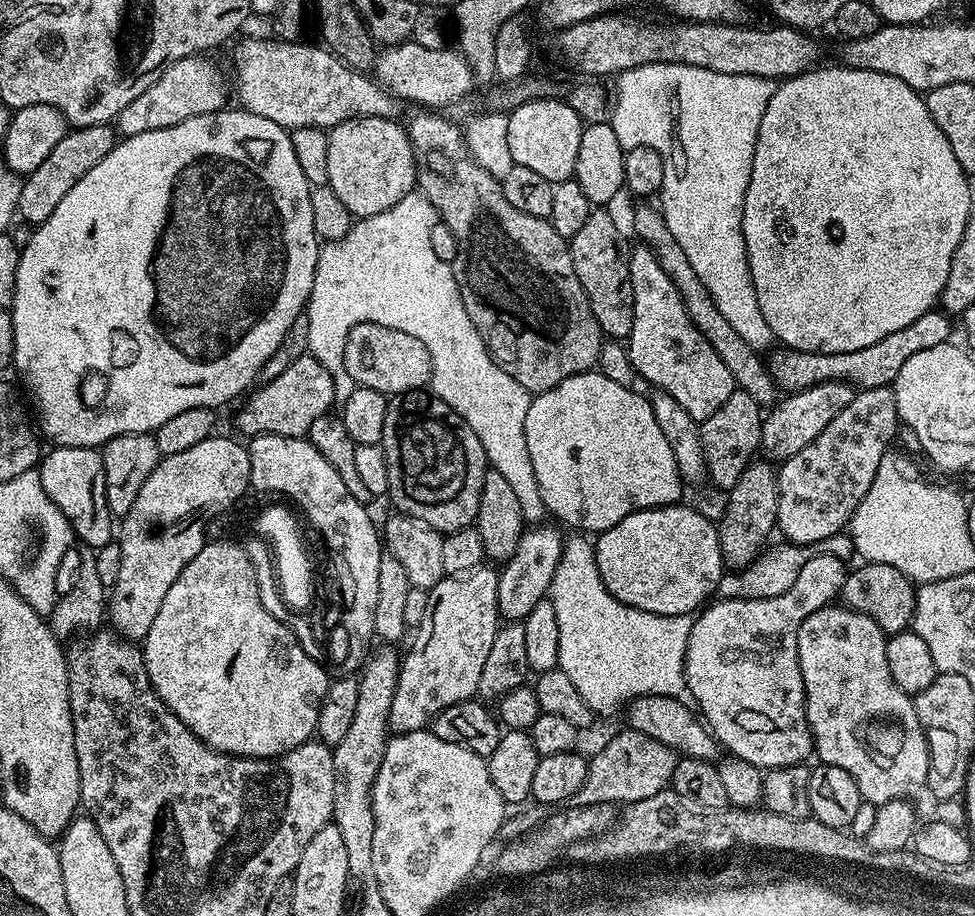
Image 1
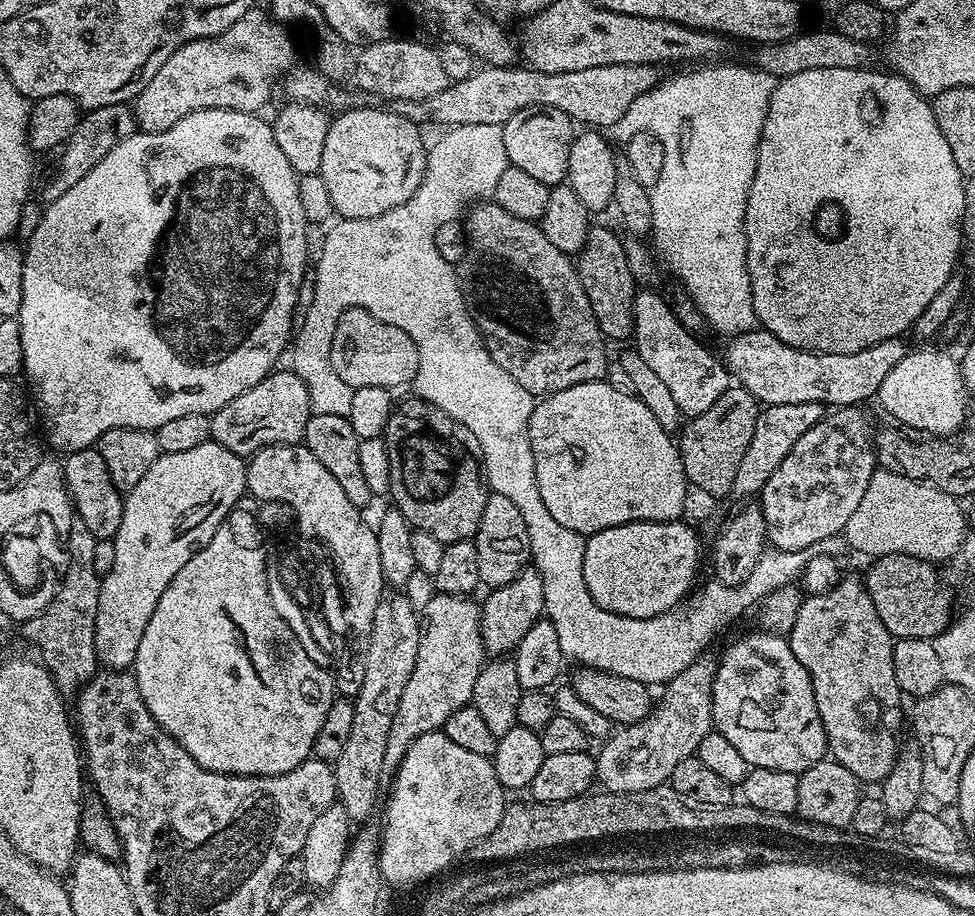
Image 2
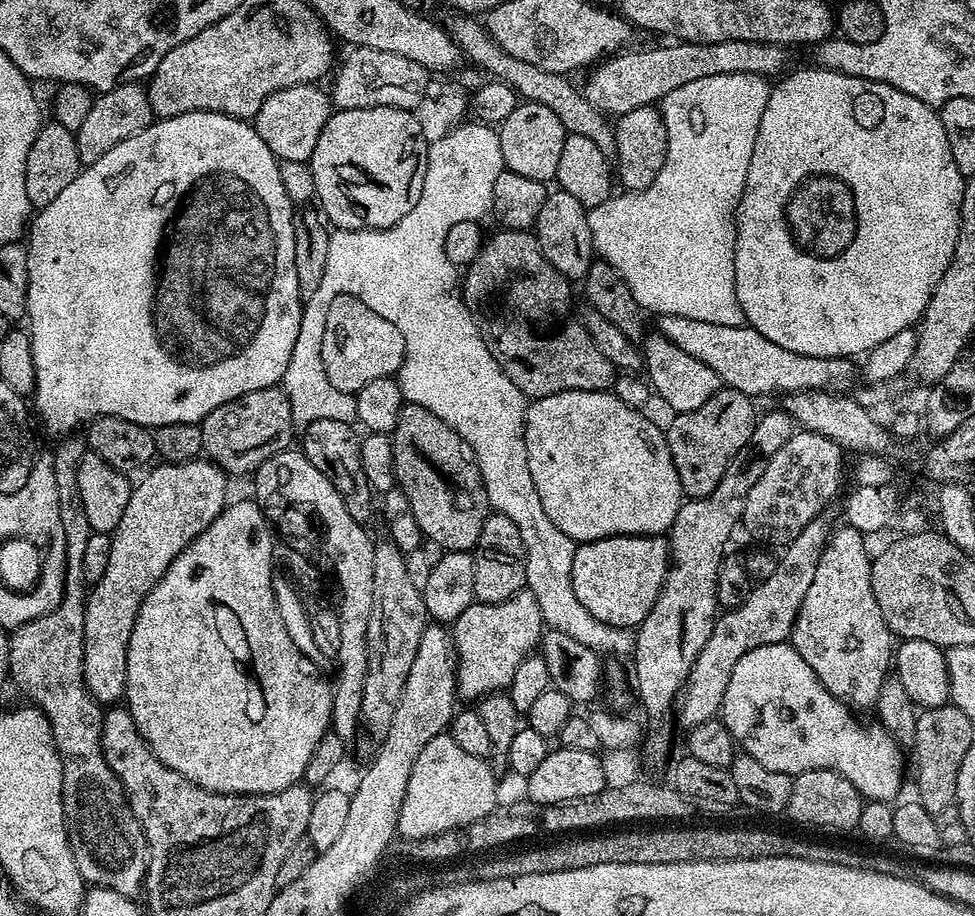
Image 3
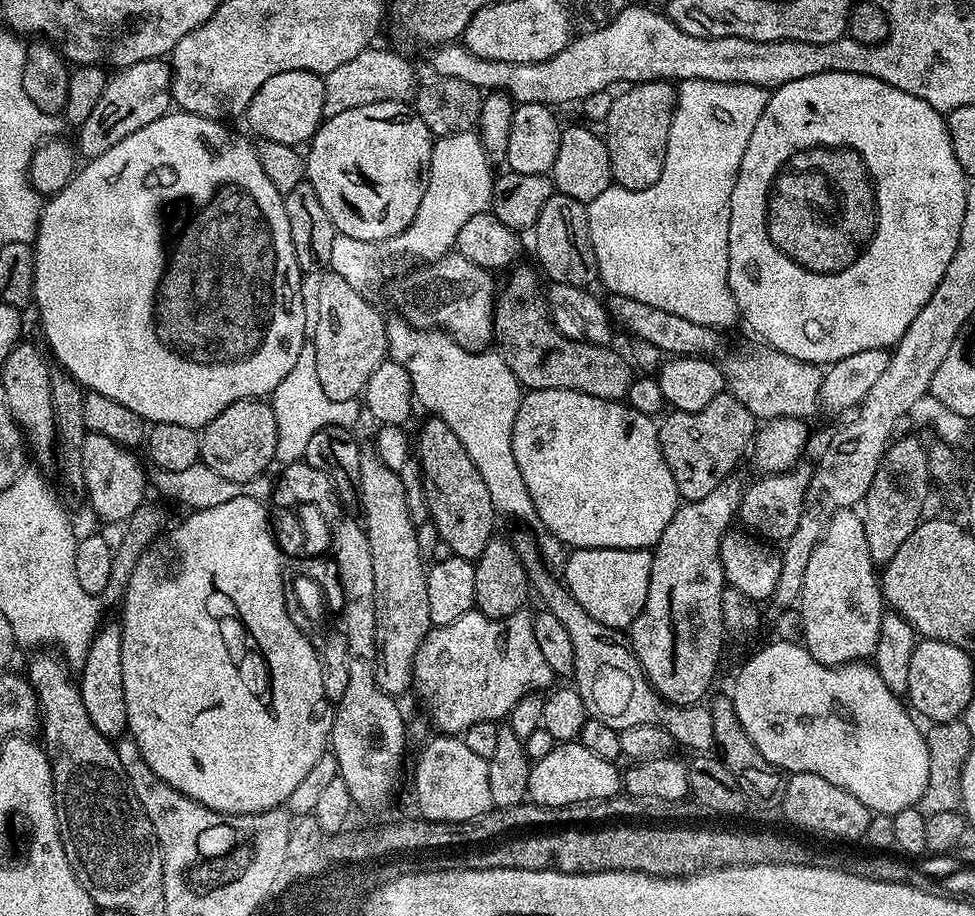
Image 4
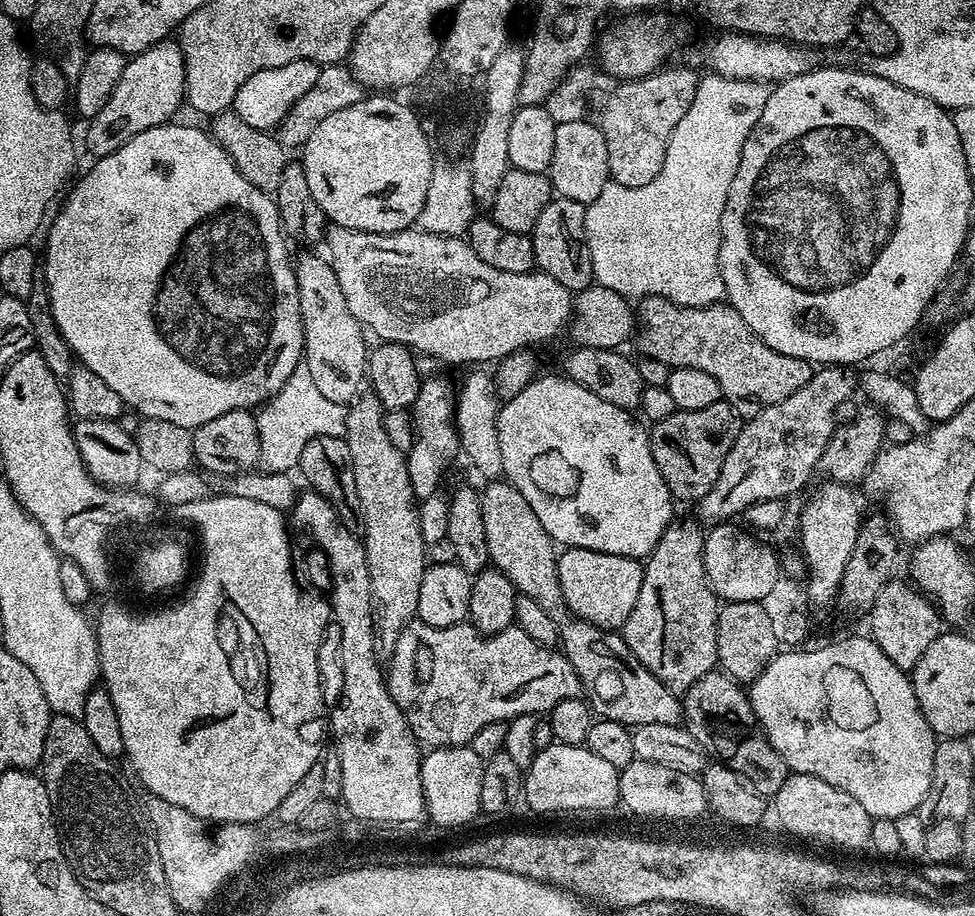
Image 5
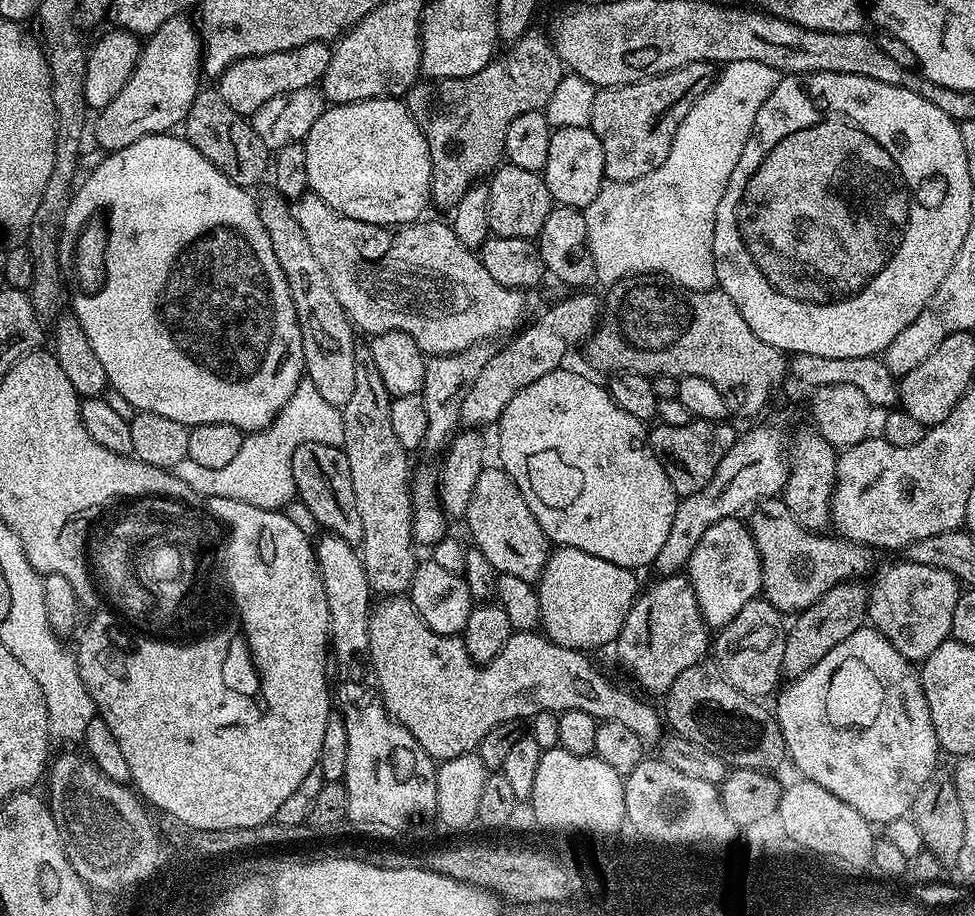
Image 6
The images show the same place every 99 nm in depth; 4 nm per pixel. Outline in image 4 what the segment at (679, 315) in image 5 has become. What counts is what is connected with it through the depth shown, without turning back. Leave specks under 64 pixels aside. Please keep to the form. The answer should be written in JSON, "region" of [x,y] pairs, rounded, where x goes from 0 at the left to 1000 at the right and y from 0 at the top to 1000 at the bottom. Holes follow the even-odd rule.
{"region":[[[781,379],[781,384],[755,384],[741,393],[746,427],[750,428],[776,460],[798,456],[828,460],[842,449],[841,422],[845,406],[838,398],[827,397],[802,386],[797,380]]]}

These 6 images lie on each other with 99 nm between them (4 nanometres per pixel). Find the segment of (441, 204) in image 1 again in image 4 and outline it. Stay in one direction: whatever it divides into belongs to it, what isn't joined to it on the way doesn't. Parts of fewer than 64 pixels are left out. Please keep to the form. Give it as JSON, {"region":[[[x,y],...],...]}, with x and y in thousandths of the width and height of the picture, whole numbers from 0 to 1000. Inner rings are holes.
{"region":[[[529,290],[520,298],[521,301],[512,311],[509,321],[509,333],[505,336],[505,366],[507,368],[508,379],[513,385],[513,390],[519,395],[519,400],[523,400],[523,404],[527,408],[527,413],[533,418],[538,425],[545,426],[548,424],[559,424],[560,426],[589,426],[590,428],[596,428],[597,430],[605,430],[609,434],[617,434],[618,437],[634,437],[639,438],[643,433],[646,421],[650,414],[650,402],[643,392],[640,393],[631,384],[631,379],[628,378],[616,378],[613,376],[602,376],[601,373],[593,373],[592,371],[586,371],[581,369],[573,360],[570,359],[569,354],[566,353],[563,343],[562,334],[560,331],[559,320],[556,318],[556,310],[554,314],[555,302],[552,300],[551,294],[546,293],[533,293],[534,290]]]}

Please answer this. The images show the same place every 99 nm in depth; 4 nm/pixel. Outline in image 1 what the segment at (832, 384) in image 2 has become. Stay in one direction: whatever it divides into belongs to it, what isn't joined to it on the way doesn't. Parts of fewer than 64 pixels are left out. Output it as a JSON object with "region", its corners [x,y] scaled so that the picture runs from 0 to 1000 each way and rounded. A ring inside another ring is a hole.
{"region":[[[957,338],[946,343],[946,347],[933,352],[933,356],[928,356],[926,360],[921,360],[913,365],[910,369],[904,369],[902,373],[896,373],[888,378],[888,382],[872,382],[868,386],[839,386],[838,384],[813,384],[811,382],[793,383],[791,391],[787,394],[787,402],[796,416],[797,425],[811,430],[822,428],[825,424],[830,424],[836,419],[845,417],[864,417],[873,419],[879,425],[890,425],[898,422],[912,422],[918,417],[918,410],[925,400],[937,386],[945,385],[956,378],[970,374],[974,371],[976,354],[973,342],[967,338]]]}

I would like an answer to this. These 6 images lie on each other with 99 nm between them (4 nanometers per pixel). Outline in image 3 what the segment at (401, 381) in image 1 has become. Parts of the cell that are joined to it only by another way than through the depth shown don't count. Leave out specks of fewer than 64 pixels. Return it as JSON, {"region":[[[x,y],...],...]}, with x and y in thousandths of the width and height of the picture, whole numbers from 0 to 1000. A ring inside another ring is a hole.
{"region":[[[365,321],[345,323],[338,330],[338,338],[334,338],[334,366],[330,368],[330,400],[334,400],[334,413],[338,413],[338,421],[352,428],[366,429],[375,421],[375,417],[384,417],[384,413],[405,412],[410,401],[415,401],[419,388],[418,374],[412,369],[405,348],[393,341],[386,341],[376,326]]]}

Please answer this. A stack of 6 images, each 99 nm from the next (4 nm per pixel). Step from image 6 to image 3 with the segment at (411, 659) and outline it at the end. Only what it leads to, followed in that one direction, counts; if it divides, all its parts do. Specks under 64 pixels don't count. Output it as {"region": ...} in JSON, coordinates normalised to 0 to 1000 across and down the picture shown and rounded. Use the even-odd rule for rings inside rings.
{"region":[[[541,644],[529,646],[519,657],[486,657],[478,666],[474,666],[474,670],[466,679],[466,702],[470,722],[468,754],[471,763],[480,764],[476,766],[488,766],[505,757],[520,752],[531,727],[534,727],[536,721],[553,704],[559,686],[556,666],[552,666],[552,653],[548,653],[548,648]]]}

